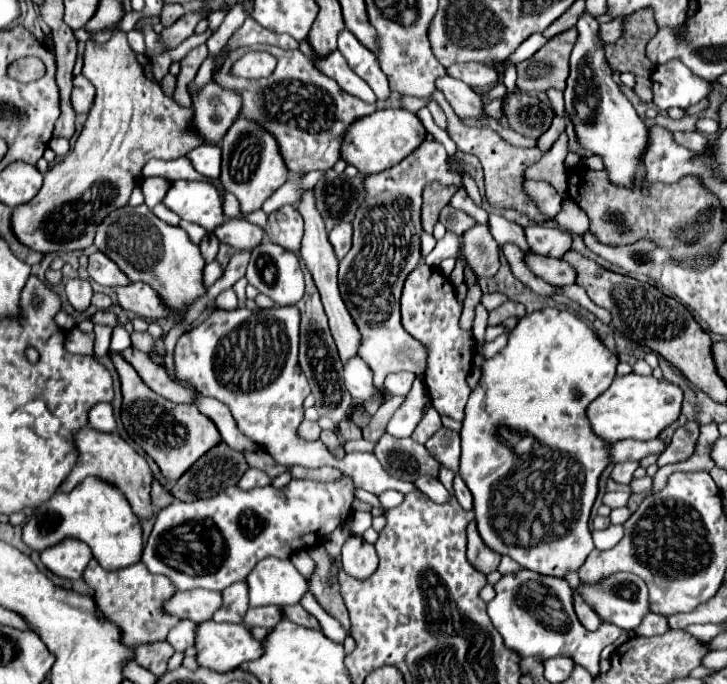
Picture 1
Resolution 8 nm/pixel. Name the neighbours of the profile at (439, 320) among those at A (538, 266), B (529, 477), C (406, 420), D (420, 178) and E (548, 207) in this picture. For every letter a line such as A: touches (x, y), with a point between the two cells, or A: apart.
A: apart
B: touches (465, 405)
C: touches (427, 391)
D: touches (418, 341)
E: apart

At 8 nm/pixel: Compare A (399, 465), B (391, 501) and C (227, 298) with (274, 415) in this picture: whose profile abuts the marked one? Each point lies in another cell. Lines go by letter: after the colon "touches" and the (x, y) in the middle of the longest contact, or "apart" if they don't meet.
A: touches (386, 470)
B: touches (392, 489)
C: touches (225, 309)

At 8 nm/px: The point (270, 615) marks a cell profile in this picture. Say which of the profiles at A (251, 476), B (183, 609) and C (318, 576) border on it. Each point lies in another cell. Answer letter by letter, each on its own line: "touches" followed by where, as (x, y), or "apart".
A: apart
B: apart
C: apart

